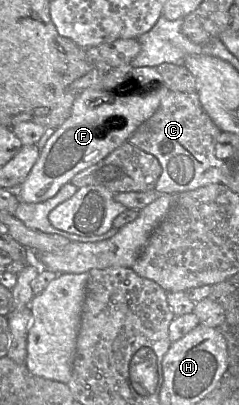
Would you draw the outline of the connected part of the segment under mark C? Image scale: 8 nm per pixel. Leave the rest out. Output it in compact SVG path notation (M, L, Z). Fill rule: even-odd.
M168 90L155 112L134 130L127 141L152 154L159 161L161 174L154 190L159 194L179 194L196 190L209 184L220 183L222 160L215 155L215 144L220 133L221 130L201 106L196 91L180 92Z

